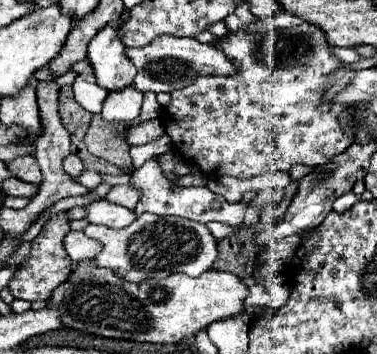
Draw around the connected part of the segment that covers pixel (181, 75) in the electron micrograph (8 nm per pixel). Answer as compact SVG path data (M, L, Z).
M158 36L150 44L142 48L126 48L126 56L136 66L138 74L134 78L134 88L140 92L172 92L184 88L186 84L194 82L196 72L212 74L212 76L230 76L236 72L226 60L224 52L214 48L212 44L202 44L194 38L176 38L176 36Z

